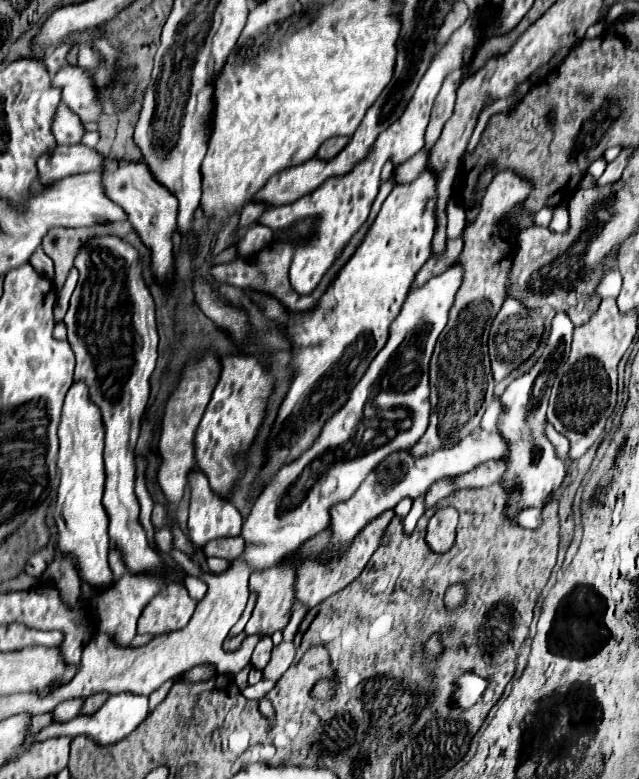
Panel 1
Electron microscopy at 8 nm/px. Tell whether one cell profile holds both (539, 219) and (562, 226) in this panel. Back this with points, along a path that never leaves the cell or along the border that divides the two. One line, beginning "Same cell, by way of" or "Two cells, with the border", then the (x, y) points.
Two cells, with the border (548, 228), (548, 225), (550, 225), (550, 221), (552, 221), (552, 217), (554, 217), (554, 211), (556, 210), (556, 207)

